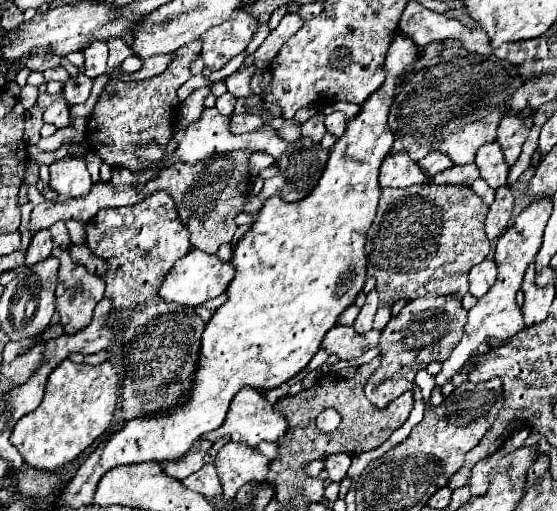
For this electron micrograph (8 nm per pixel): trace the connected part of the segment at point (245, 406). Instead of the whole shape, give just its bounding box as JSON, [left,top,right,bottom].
[205,389,287,447]

